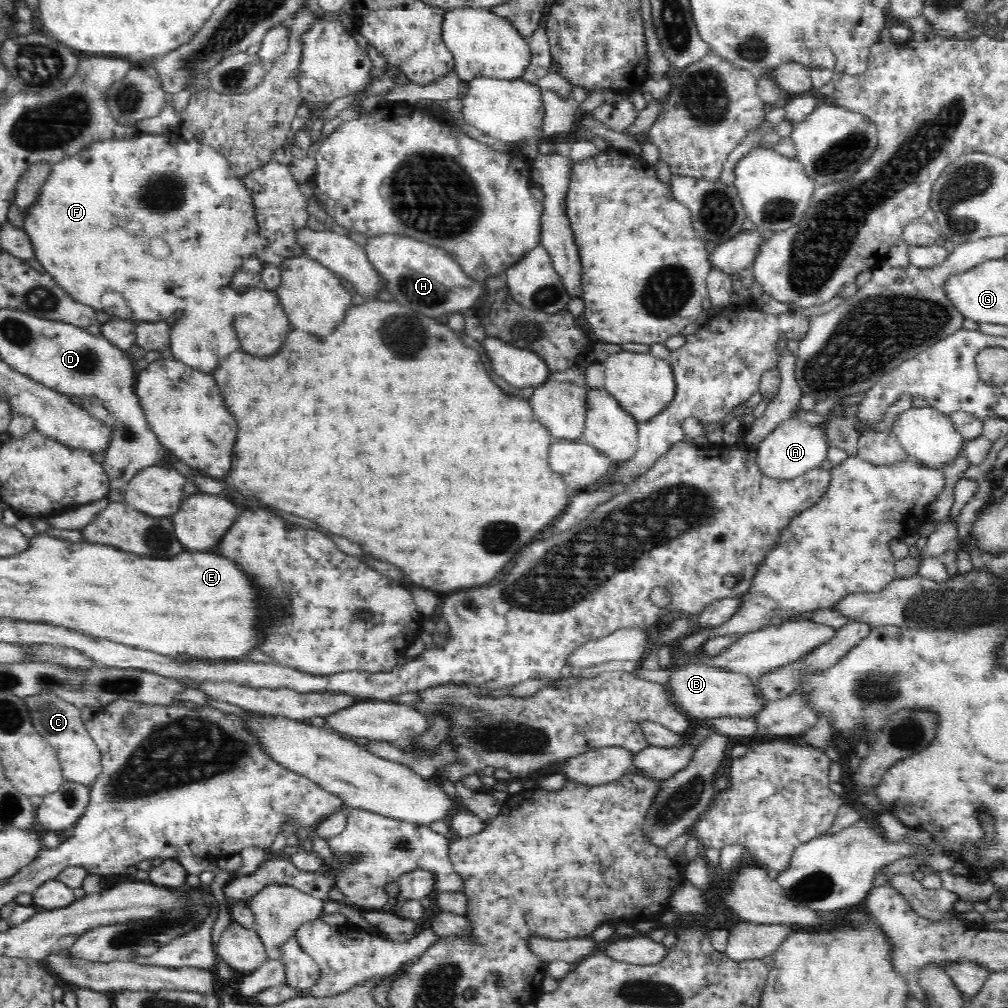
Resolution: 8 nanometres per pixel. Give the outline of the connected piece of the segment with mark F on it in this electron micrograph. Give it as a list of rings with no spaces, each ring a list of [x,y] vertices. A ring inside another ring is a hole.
[[[168,134],[101,141],[62,160],[51,168],[38,202],[24,213],[23,230],[33,245],[35,258],[74,300],[121,319],[146,322],[166,320],[174,312],[184,310],[184,300],[194,298],[192,294],[198,286],[194,280],[202,280],[202,276],[210,282],[218,280],[216,284],[228,284],[261,241],[252,195],[227,160],[215,148],[195,138],[184,141],[180,136]],[[164,174],[186,184],[186,198],[180,208],[158,212],[142,208],[140,204],[124,204],[122,214],[116,212],[122,202],[120,190],[142,190],[146,182]]]

